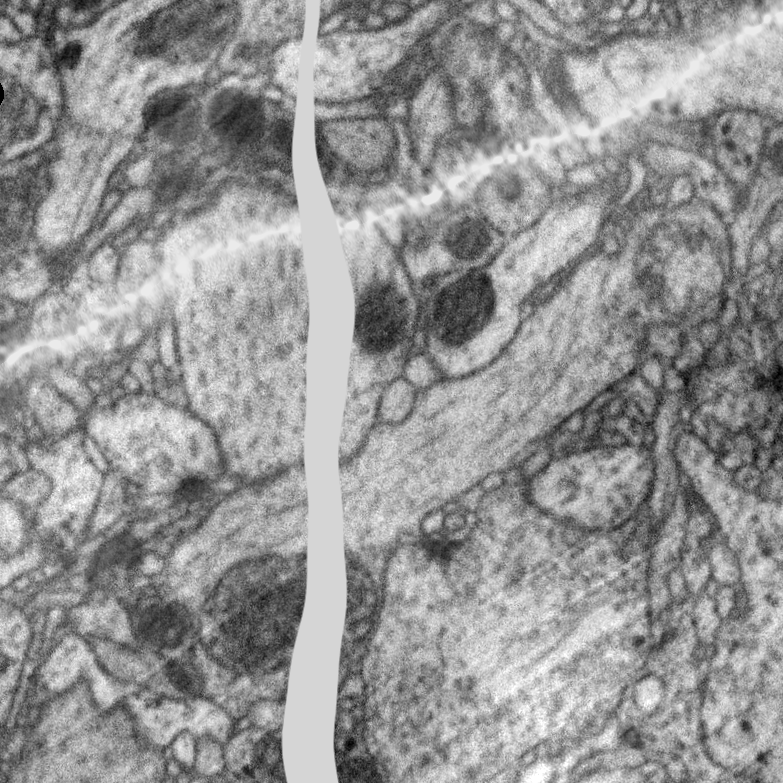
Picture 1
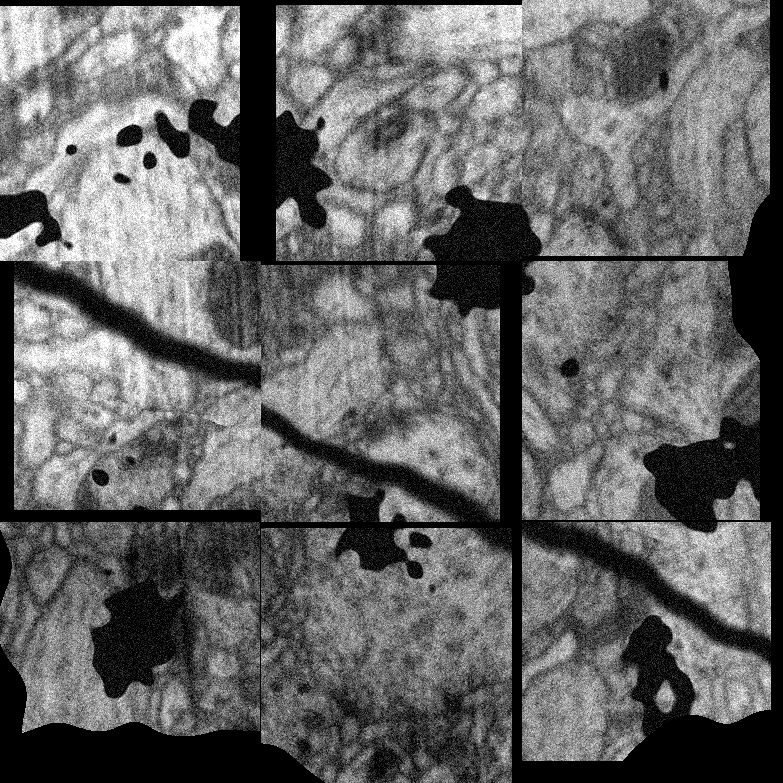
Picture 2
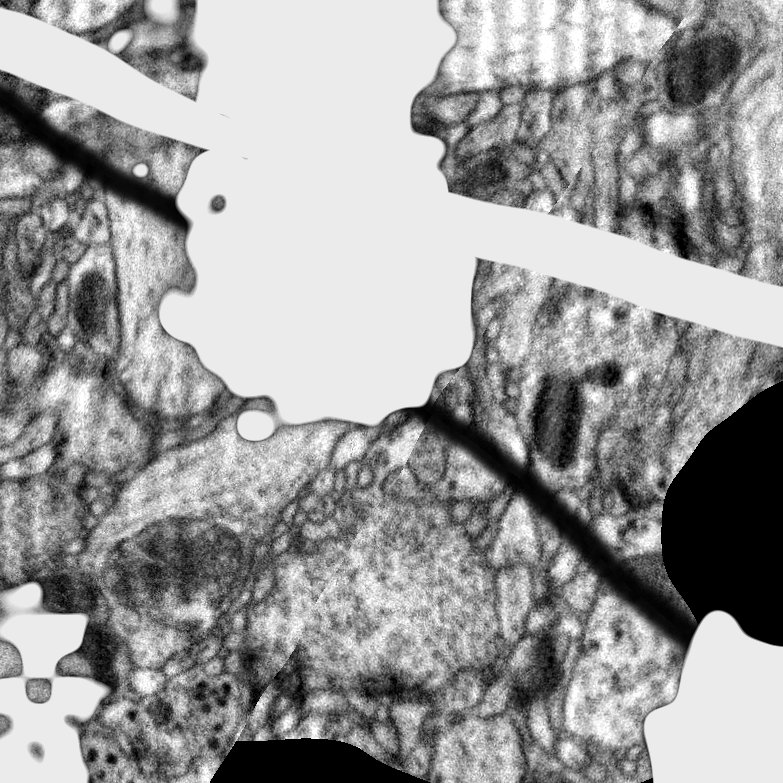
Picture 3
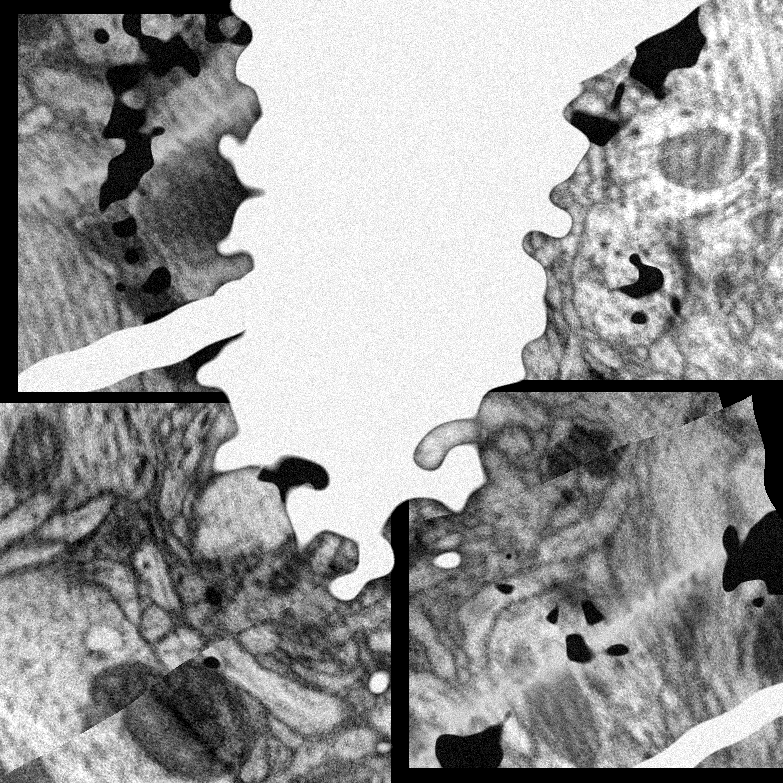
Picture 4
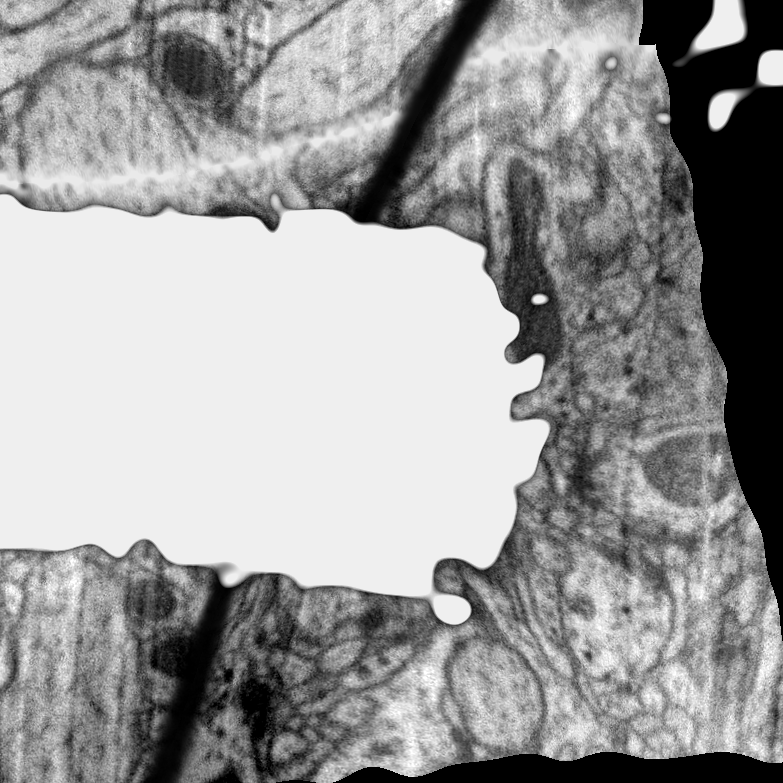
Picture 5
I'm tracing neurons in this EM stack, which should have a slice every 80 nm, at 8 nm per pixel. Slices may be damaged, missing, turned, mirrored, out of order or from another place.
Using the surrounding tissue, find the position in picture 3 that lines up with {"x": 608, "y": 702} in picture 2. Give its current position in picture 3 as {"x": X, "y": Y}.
{"x": 524, "y": 768}

